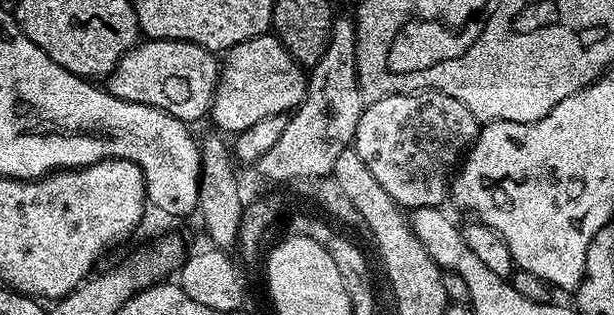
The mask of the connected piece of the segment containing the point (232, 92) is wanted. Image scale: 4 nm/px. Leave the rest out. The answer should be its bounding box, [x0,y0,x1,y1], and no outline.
[209,34,308,133]

